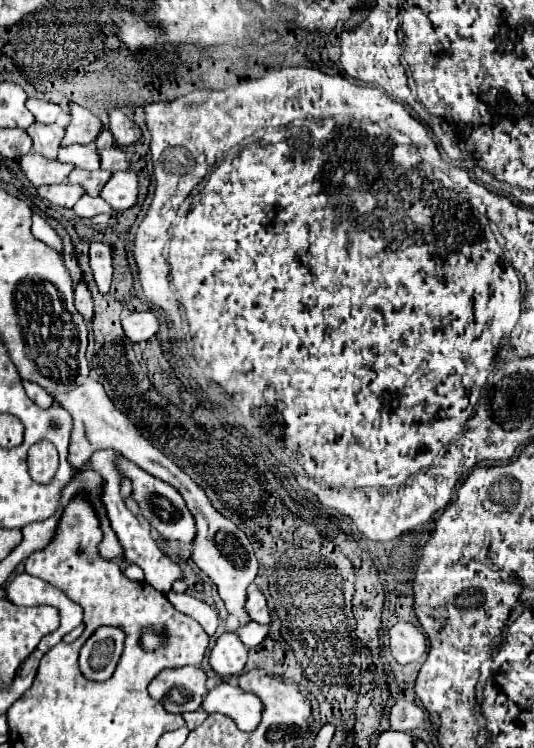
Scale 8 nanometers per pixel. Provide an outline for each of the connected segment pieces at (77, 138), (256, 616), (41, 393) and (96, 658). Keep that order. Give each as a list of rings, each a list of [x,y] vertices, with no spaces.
[[[70,104],[70,114],[72,114],[72,124],[66,128],[62,146],[94,142],[102,130],[102,122],[78,104]]]
[[[254,586],[248,594],[248,602],[246,602],[246,610],[250,612],[250,618],[258,624],[270,624],[270,612],[268,612],[268,602],[264,598],[264,594]]]
[[[22,380],[22,384],[24,384],[26,394],[28,394],[40,408],[48,408],[48,406],[54,402],[54,398],[52,398],[42,386],[38,386],[38,384],[34,384],[34,382],[28,382],[28,380]]]
[[[98,628],[80,650],[78,666],[82,676],[94,682],[108,680],[120,660],[124,648],[124,632],[120,628]]]

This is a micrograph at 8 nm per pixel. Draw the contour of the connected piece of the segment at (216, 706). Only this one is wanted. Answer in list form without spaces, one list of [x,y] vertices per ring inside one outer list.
[[[222,682],[216,688],[212,688],[210,696],[202,702],[202,708],[208,714],[226,714],[244,732],[256,730],[264,712],[264,704],[258,696],[254,696],[254,692],[246,692],[232,682]]]

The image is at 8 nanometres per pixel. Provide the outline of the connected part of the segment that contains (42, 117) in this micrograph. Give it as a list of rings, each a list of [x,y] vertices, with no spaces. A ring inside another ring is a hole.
[[[30,98],[26,102],[28,110],[36,116],[38,122],[44,122],[44,124],[52,124],[56,122],[58,114],[60,114],[60,106],[52,102],[44,102],[44,100],[36,100],[36,98]]]

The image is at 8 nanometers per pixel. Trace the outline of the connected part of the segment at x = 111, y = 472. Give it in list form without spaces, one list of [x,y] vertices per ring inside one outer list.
[[[106,448],[106,450],[96,450],[94,456],[90,458],[90,468],[96,470],[96,472],[100,472],[102,478],[104,478],[102,502],[104,502],[106,512],[108,512],[108,518],[110,518],[110,522],[112,522],[116,534],[118,534],[118,540],[120,540],[120,544],[122,544],[122,548],[124,548],[126,560],[128,560],[130,564],[138,564],[138,566],[144,570],[144,574],[146,574],[146,582],[148,582],[150,586],[154,586],[158,592],[166,594],[166,592],[170,592],[172,584],[184,576],[184,574],[182,574],[182,568],[180,568],[170,556],[166,556],[164,552],[158,550],[156,540],[152,538],[152,532],[150,532],[148,528],[144,528],[144,526],[138,522],[138,518],[130,512],[130,508],[126,506],[126,502],[124,502],[124,498],[122,498],[122,494],[120,494],[122,474],[118,472],[118,458],[120,458],[120,454],[118,454],[116,450],[110,450],[110,448]]]

